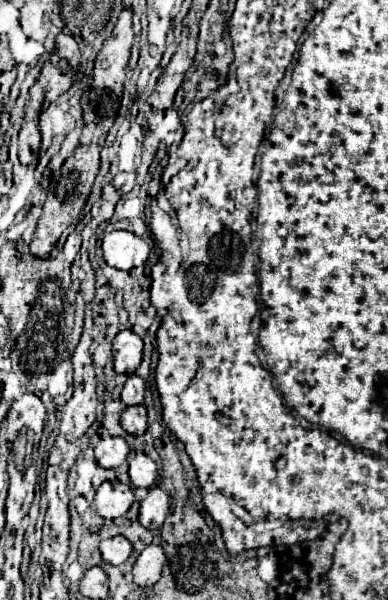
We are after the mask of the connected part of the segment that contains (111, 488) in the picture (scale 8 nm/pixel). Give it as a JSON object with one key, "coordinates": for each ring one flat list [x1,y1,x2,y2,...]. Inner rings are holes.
{"coordinates":[[118,479,104,481,98,487,96,499,94,499,94,507,96,507,98,515,104,519,122,517,130,509,132,503,134,503,132,489,124,483,120,483]]}

